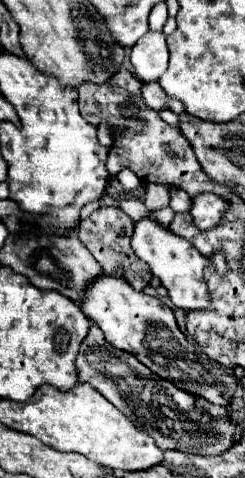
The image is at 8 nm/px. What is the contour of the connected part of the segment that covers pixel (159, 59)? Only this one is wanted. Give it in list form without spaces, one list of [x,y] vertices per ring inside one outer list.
[[[148,32],[132,46],[132,66],[140,82],[158,82],[168,68],[168,46],[162,32]]]

